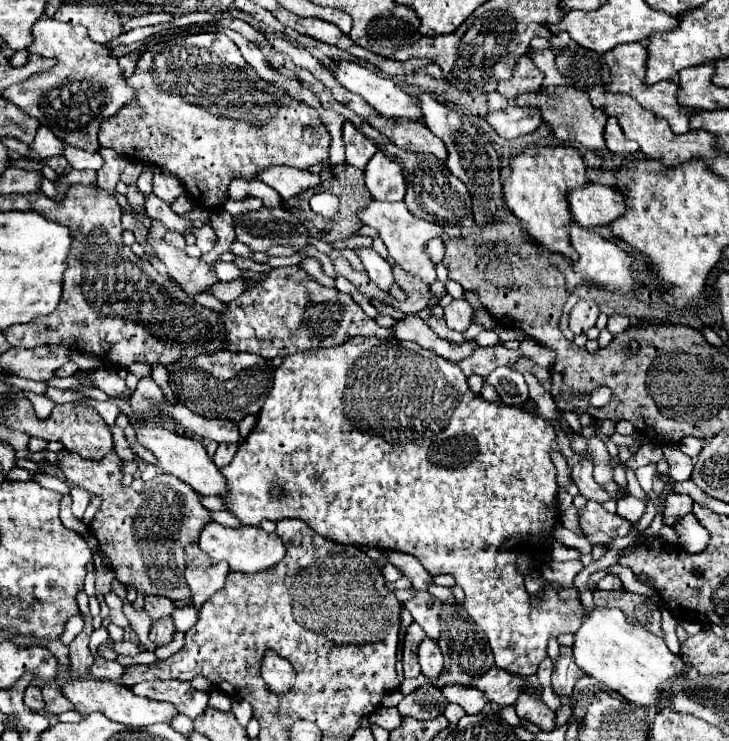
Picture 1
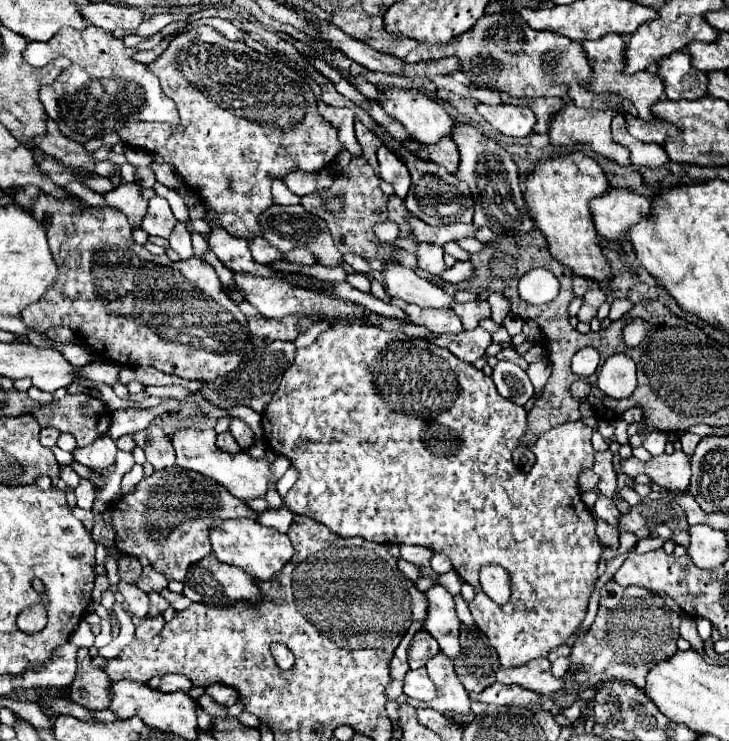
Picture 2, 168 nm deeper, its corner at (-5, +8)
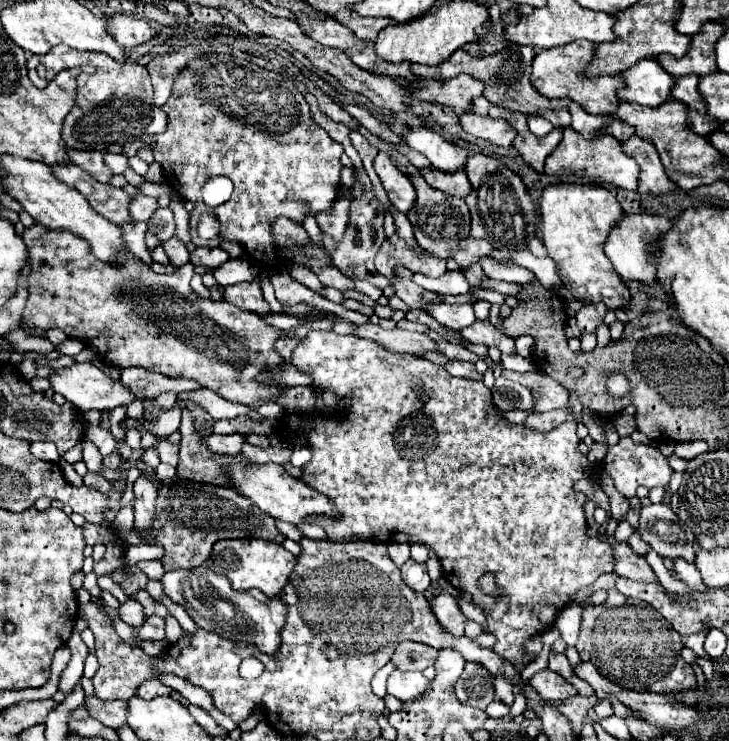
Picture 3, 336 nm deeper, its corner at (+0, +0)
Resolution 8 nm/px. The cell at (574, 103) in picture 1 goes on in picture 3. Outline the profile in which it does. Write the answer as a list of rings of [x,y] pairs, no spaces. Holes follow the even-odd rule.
[[[566,128],[562,142],[546,158],[544,174],[548,174],[548,176],[570,176],[570,174],[578,174],[578,176],[598,178],[598,180],[602,180],[606,184],[624,188],[628,192],[636,192],[638,190],[638,174],[640,174],[640,168],[638,168],[636,160],[632,160],[632,156],[628,156],[628,154],[622,152],[622,144],[614,136],[608,136],[606,134],[606,136],[598,136],[594,140],[586,140],[576,130]]]

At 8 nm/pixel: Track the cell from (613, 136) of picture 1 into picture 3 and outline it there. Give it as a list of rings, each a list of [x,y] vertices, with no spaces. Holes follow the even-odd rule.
[[[632,136],[626,144],[622,144],[622,150],[628,156],[632,156],[642,170],[640,186],[638,186],[640,192],[660,196],[660,194],[670,194],[678,188],[676,184],[672,184],[668,180],[668,176],[662,168],[662,162],[658,158],[658,152],[656,152],[656,148],[652,148],[652,144],[648,144],[646,140],[640,140],[638,136]]]

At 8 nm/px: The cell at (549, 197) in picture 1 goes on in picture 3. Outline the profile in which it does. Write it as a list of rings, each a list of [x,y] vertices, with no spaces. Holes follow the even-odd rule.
[[[554,184],[540,198],[542,242],[548,256],[556,262],[564,288],[580,302],[604,302],[608,310],[630,306],[630,290],[620,280],[612,262],[604,254],[604,242],[610,230],[624,218],[618,200],[596,184]]]

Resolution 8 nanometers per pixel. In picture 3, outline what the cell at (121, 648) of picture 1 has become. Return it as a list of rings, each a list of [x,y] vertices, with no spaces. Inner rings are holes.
[[[150,616],[146,618],[146,624],[142,628],[136,628],[136,634],[146,640],[164,640],[164,620]]]

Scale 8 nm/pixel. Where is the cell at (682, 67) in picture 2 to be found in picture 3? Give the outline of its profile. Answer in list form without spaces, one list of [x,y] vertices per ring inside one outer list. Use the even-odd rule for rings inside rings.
[[[652,58],[636,62],[636,66],[628,68],[628,72],[622,72],[620,78],[624,80],[624,88],[618,98],[650,108],[664,104],[674,86],[674,76],[664,72],[664,68],[660,68],[660,64],[656,64]]]

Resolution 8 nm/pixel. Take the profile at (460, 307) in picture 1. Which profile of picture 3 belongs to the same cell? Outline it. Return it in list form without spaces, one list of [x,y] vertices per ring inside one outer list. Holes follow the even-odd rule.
[[[476,320],[472,326],[462,330],[462,336],[472,342],[472,344],[484,344],[484,346],[494,346],[502,354],[516,354],[514,350],[514,340],[504,336],[500,330],[496,330],[488,320],[480,322]]]

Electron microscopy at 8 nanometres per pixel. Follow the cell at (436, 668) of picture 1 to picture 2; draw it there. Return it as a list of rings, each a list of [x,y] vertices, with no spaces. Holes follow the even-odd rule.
[[[437,652],[433,658],[427,660],[427,672],[433,684],[437,686],[437,698],[431,702],[420,702],[407,696],[407,703],[415,708],[433,708],[441,714],[447,710],[459,712],[459,714],[469,714],[469,696],[467,690],[463,688],[461,680],[457,680],[457,674],[453,670],[453,662],[445,656],[445,652]]]

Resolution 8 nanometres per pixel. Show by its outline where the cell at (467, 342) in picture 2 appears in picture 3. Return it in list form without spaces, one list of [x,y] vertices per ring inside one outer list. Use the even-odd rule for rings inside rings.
[[[448,362],[446,370],[452,376],[460,376],[460,378],[472,378],[472,380],[482,380],[484,378],[482,374],[476,372],[474,364],[470,364],[470,362]]]

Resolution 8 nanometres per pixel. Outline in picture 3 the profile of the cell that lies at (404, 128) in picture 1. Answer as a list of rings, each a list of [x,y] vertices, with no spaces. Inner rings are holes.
[[[424,168],[424,170],[420,170],[420,174],[432,188],[438,188],[440,192],[444,192],[446,196],[452,196],[452,198],[466,198],[468,192],[472,190],[472,184],[464,170],[448,174],[448,172],[438,172],[436,168],[430,168],[430,170]]]

